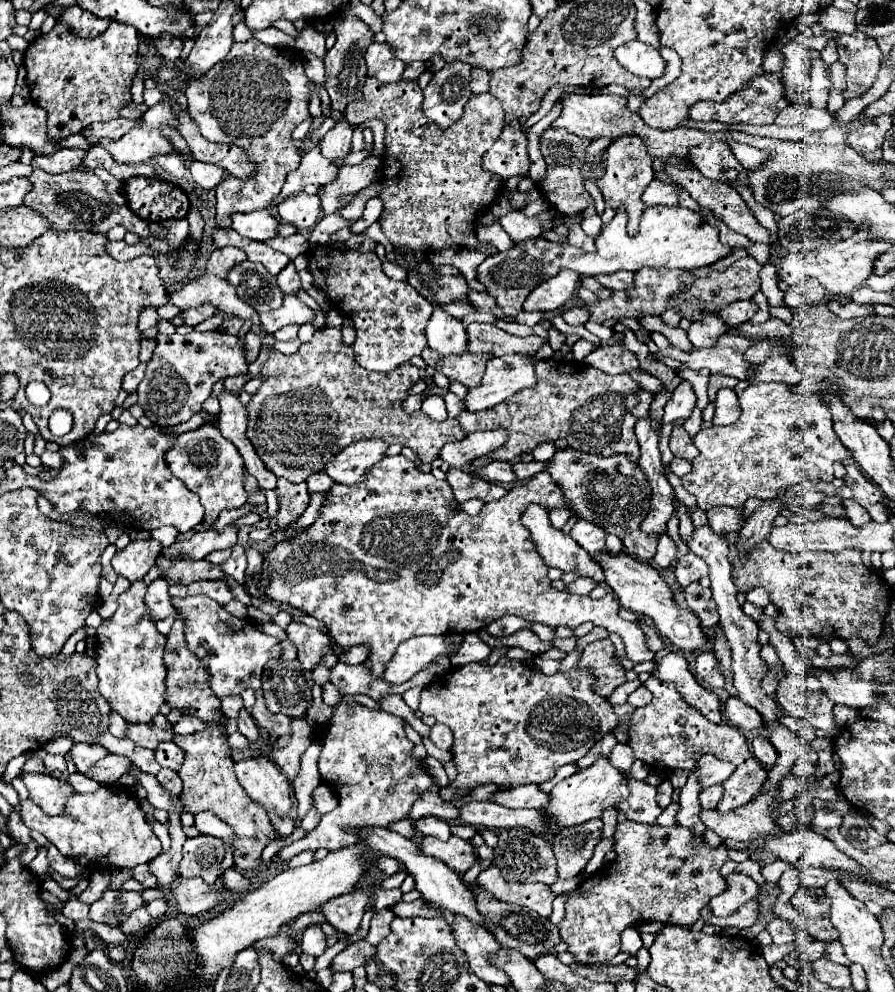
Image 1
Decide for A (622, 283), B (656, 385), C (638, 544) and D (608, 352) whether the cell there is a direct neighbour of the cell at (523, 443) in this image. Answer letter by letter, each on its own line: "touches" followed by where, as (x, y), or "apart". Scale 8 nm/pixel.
A: apart
B: touches (636, 381)
C: touches (602, 454)
D: touches (604, 370)

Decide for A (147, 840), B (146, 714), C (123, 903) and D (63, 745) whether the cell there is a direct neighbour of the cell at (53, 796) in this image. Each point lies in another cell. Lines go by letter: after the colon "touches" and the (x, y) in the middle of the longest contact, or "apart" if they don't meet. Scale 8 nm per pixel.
A: touches (51, 814)
B: apart
C: apart
D: apart

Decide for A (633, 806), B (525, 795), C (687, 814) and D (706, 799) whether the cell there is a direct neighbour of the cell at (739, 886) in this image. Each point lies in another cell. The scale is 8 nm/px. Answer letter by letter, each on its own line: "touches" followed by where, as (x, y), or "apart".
A: apart
B: apart
C: apart
D: apart

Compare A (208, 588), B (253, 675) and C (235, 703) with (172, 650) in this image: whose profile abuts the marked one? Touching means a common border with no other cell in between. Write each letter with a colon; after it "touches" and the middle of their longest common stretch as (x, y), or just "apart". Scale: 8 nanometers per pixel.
A: apart
B: touches (196, 656)
C: touches (220, 708)

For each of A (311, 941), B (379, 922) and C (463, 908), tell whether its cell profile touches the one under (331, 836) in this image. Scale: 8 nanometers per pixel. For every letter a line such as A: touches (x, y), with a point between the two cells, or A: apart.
A: apart
B: apart
C: touches (377, 828)

